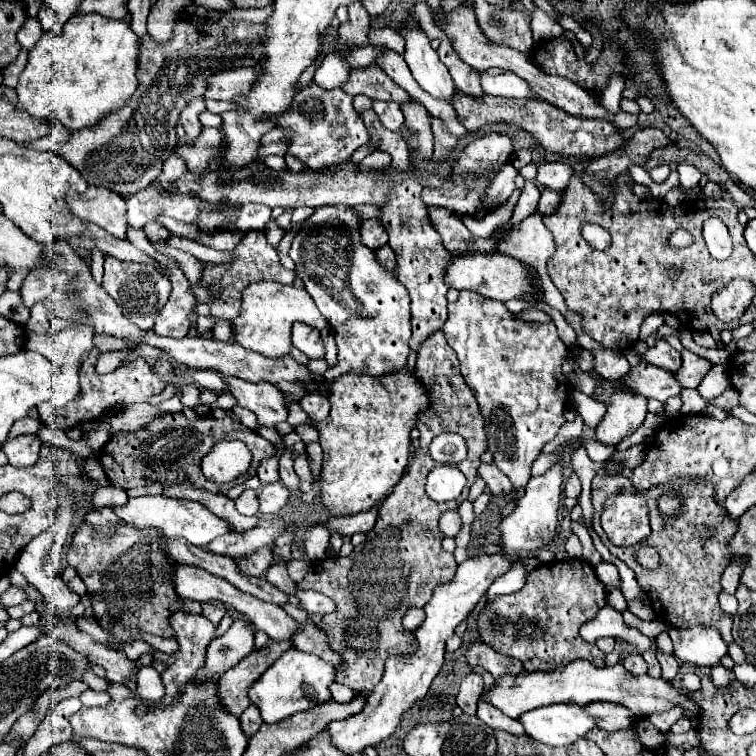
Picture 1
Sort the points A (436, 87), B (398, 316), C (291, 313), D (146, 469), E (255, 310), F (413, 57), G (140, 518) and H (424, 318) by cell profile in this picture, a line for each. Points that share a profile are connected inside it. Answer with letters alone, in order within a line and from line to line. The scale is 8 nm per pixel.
A F
B
C E
D
G
H

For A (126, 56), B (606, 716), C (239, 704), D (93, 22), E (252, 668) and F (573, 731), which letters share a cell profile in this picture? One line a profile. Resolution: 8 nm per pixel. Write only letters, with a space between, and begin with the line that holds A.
A D
B
C E
F

